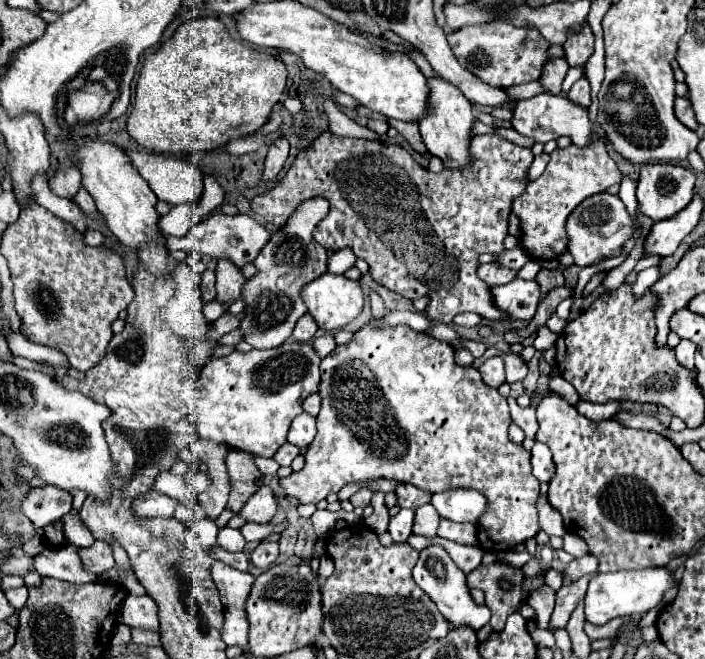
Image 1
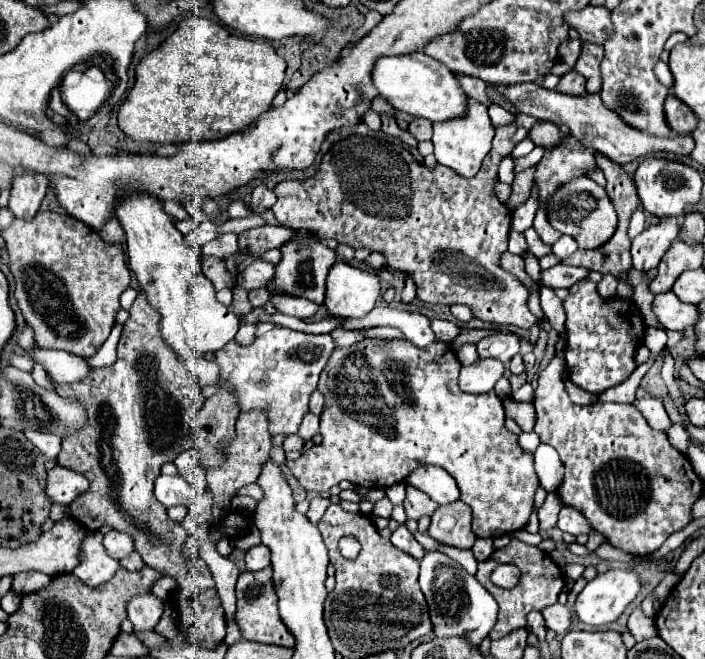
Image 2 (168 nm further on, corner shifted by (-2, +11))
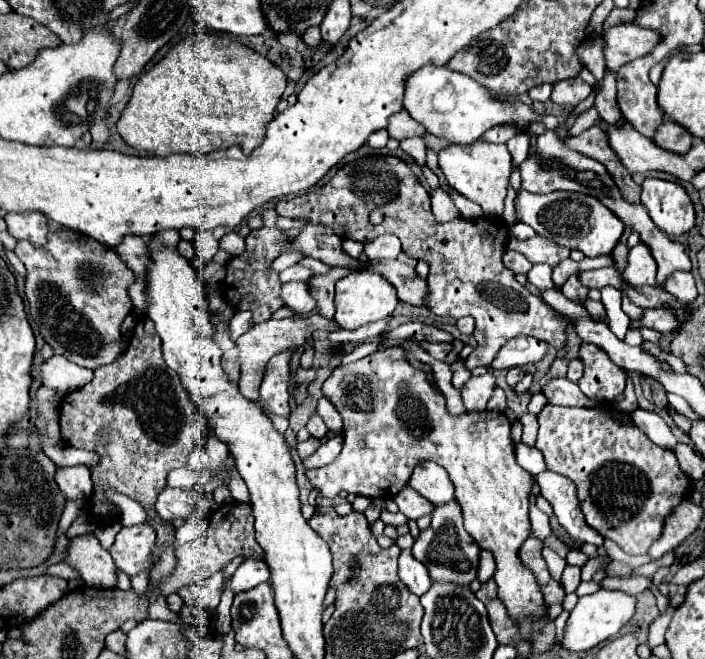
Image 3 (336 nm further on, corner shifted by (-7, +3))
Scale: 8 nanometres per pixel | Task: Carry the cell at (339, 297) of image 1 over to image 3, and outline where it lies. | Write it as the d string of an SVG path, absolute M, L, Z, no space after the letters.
M351 272L349 276L337 280L337 290L335 290L335 322L341 328L347 330L355 330L363 324L387 318L393 314L395 306L397 306L399 298L395 288L391 288L391 284L375 274L375 272Z

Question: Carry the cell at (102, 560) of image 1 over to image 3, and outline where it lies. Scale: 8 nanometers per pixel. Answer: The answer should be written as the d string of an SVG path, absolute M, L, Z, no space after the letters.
M137 524L131 528L121 528L111 546L111 556L115 566L133 576L151 566L151 550L155 546L155 530L149 524Z

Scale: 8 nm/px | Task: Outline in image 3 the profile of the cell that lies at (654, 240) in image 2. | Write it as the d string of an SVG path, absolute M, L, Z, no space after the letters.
M639 242L635 248L629 250L629 264L623 272L623 280L631 286L643 286L643 284L655 284L657 264L651 256L651 250L647 244Z

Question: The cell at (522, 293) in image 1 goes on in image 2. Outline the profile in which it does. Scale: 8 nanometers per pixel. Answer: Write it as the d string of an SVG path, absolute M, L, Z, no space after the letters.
M558 264L554 268L542 270L542 282L548 288L570 288L570 284L588 278L588 268L572 268L566 264Z

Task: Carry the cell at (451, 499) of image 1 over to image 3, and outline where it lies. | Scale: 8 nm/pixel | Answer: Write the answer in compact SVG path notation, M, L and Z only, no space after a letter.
M421 462L413 470L409 486L435 506L443 506L455 500L455 488L451 484L451 478L447 476L447 472L443 472L443 468L439 468L439 464Z

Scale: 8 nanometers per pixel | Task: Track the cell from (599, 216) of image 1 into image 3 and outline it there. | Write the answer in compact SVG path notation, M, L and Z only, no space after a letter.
M519 190L515 196L515 216L519 222L529 224L537 234L569 250L581 250L589 258L609 254L623 234L623 222L619 220L619 216L615 216L597 198L591 198L579 192L559 194L557 198L553 194L537 196L537 194L527 194L525 190Z

